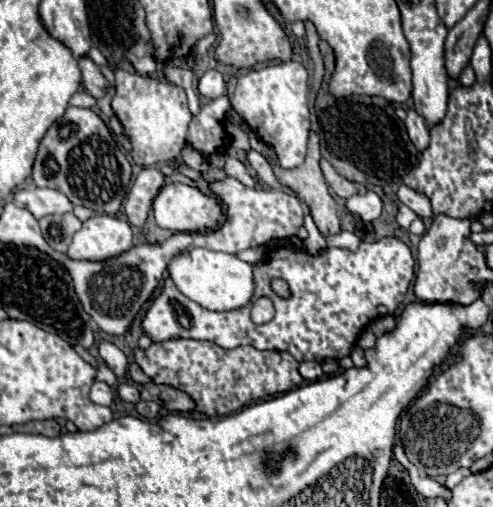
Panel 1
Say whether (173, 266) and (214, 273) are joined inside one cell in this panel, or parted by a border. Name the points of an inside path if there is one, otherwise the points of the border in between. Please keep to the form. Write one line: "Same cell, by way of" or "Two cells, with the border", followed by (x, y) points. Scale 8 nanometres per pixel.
Same cell, by way of (194, 272)

